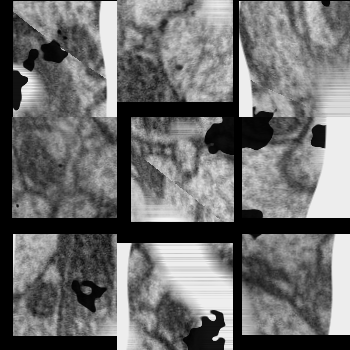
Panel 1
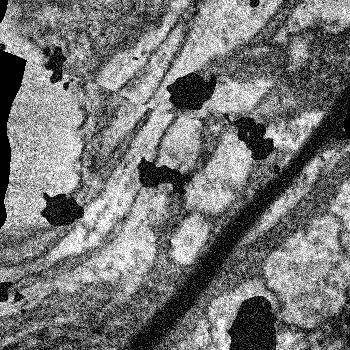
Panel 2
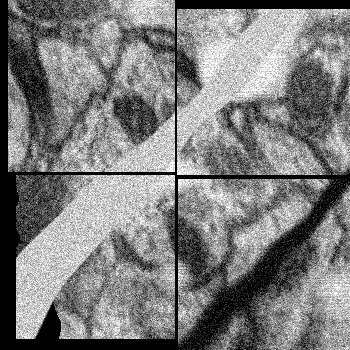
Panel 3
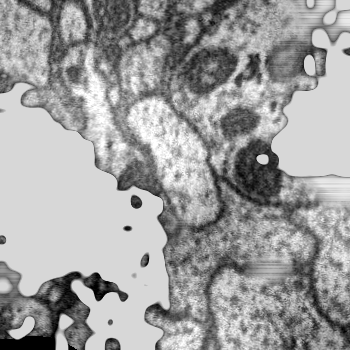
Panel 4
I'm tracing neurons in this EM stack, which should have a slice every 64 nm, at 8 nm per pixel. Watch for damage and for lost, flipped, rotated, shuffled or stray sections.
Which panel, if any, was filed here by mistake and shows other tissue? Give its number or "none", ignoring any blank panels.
2

